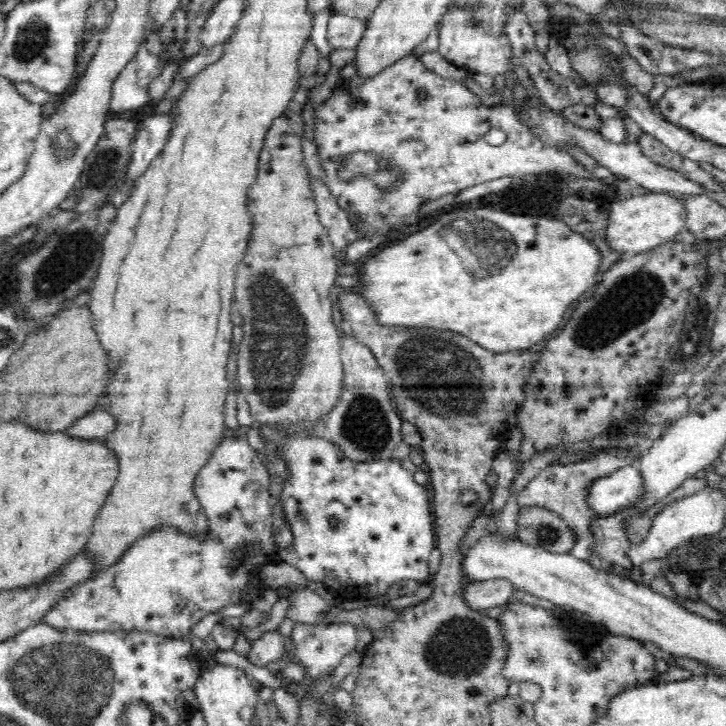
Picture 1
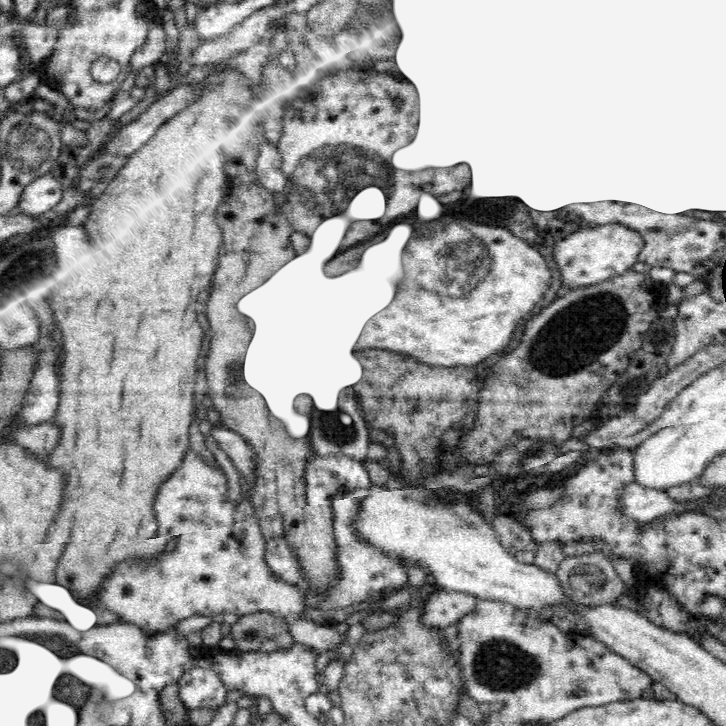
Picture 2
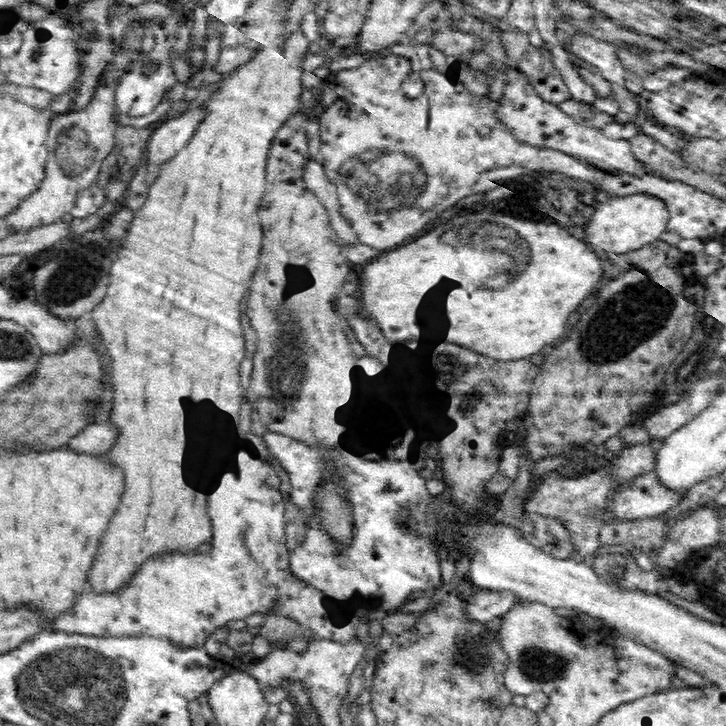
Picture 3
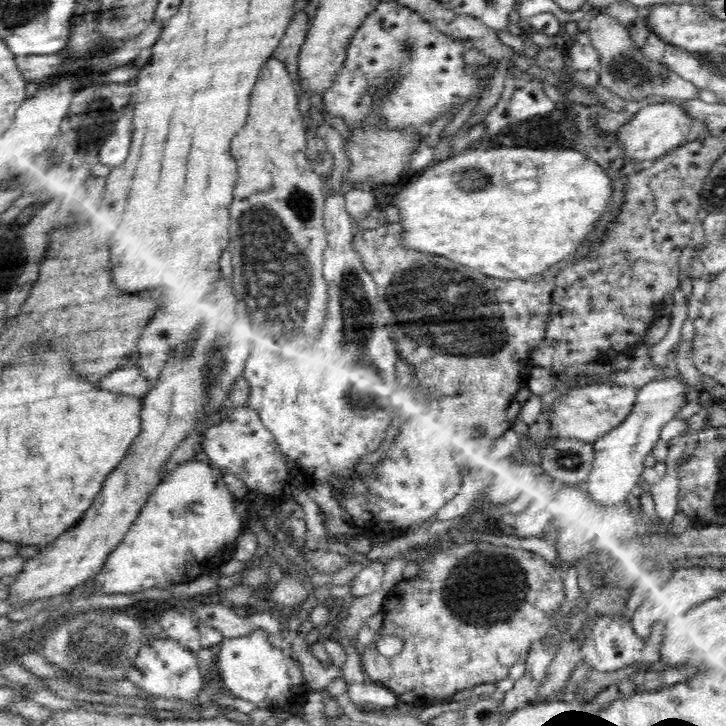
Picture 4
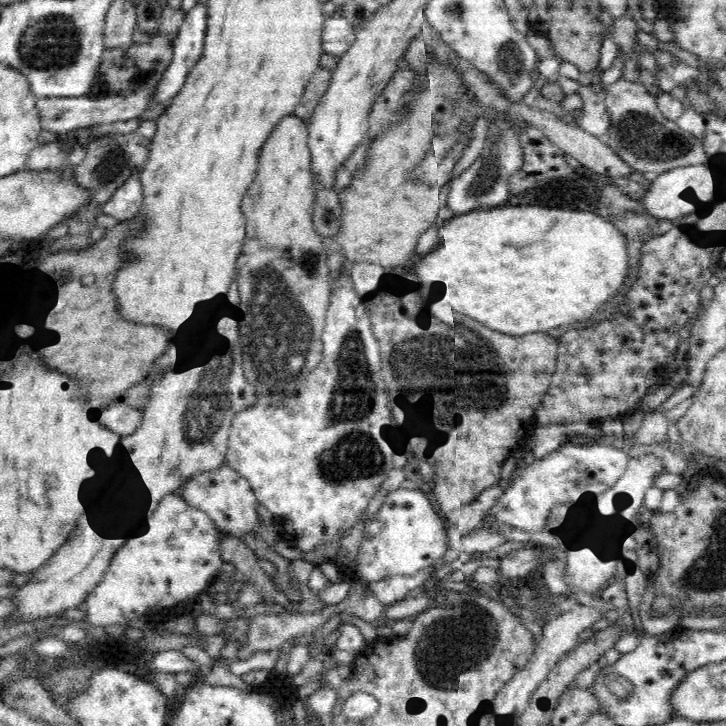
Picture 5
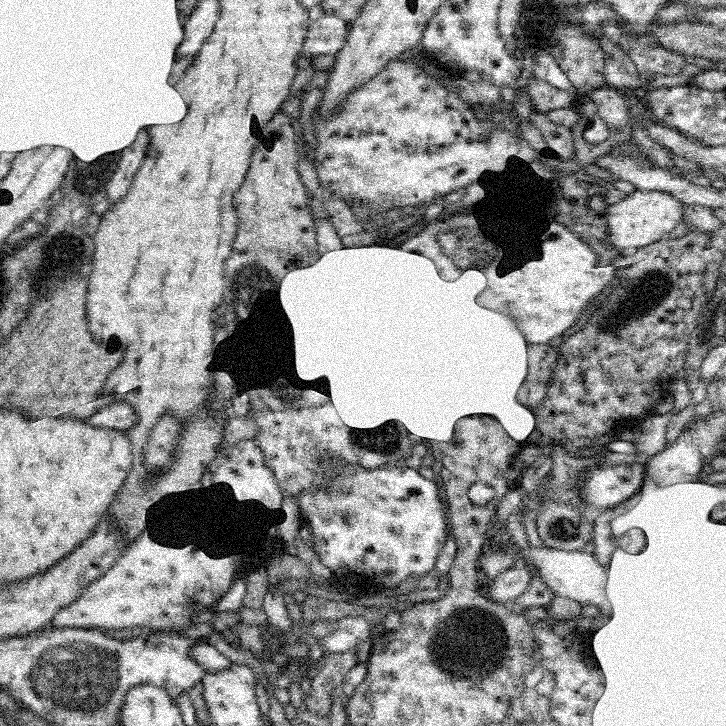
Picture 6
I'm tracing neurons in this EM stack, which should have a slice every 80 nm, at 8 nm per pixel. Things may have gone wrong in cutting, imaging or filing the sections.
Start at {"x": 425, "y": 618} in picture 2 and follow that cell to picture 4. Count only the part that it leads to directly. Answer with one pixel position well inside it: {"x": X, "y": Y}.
{"x": 531, "y": 522}

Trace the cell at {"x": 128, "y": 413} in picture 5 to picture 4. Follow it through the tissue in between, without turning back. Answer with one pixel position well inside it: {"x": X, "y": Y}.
{"x": 129, "y": 380}

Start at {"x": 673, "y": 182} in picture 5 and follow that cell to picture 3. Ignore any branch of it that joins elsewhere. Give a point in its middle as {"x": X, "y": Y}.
{"x": 625, "y": 224}

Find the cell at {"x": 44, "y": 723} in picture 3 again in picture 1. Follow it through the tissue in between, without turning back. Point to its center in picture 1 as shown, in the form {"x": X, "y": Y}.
{"x": 67, "y": 685}

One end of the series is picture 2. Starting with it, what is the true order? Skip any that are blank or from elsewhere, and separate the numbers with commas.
2, 3, 1, 6, 4, 5

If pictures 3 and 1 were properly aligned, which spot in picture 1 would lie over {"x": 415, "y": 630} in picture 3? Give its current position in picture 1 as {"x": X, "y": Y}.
{"x": 405, "y": 624}

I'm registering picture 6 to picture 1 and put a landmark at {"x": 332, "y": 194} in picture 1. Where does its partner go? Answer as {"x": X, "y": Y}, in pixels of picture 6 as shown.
{"x": 321, "y": 197}

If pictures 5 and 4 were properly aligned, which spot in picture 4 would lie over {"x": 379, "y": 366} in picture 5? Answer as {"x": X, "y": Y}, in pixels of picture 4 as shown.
{"x": 379, "y": 299}

